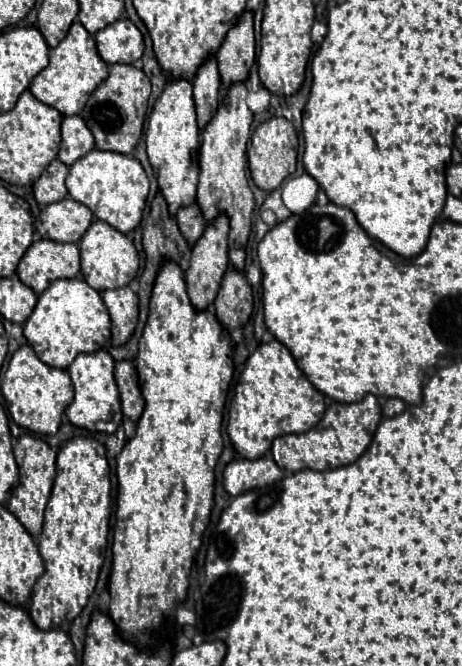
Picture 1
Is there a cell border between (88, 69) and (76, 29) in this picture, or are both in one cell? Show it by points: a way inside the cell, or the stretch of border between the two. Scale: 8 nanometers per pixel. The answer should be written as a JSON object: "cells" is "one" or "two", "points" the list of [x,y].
{"cells":"one","points":[[80,48]]}

